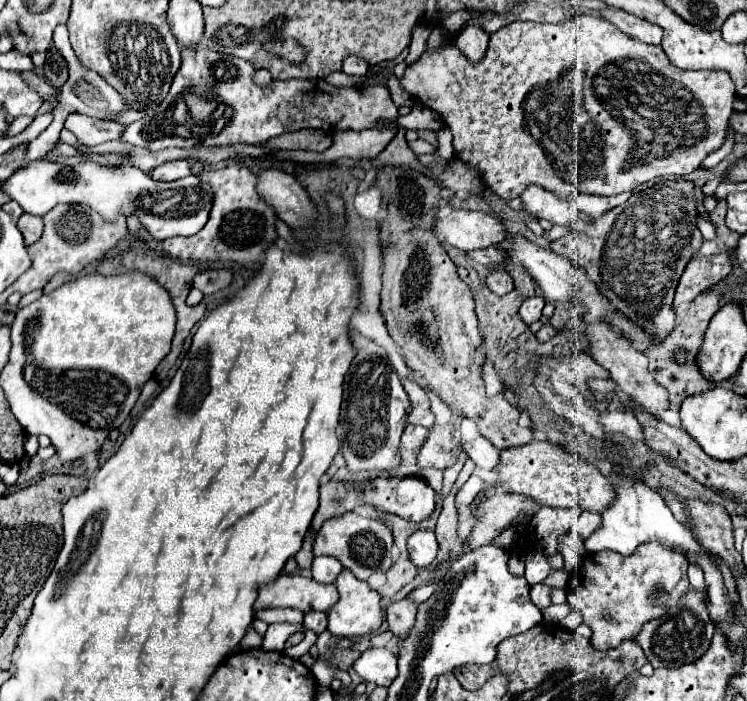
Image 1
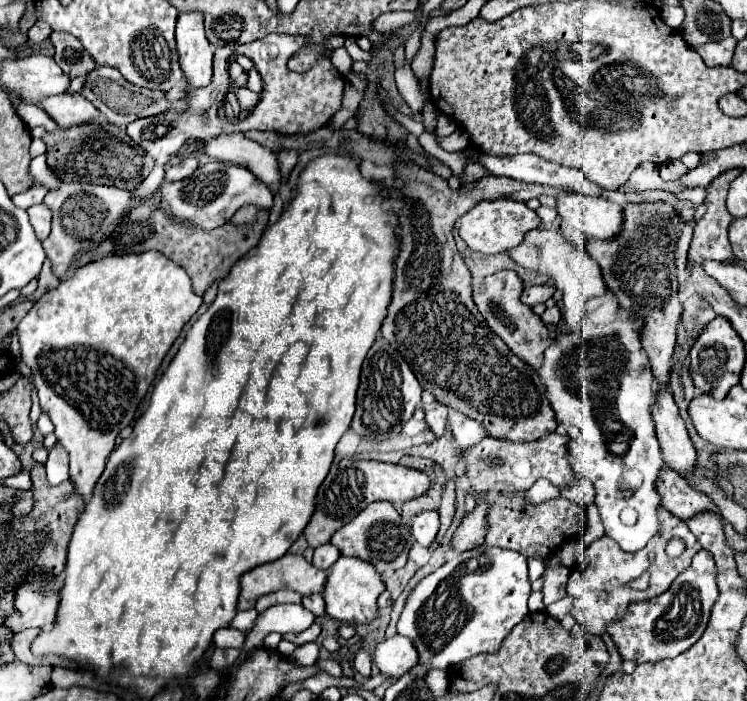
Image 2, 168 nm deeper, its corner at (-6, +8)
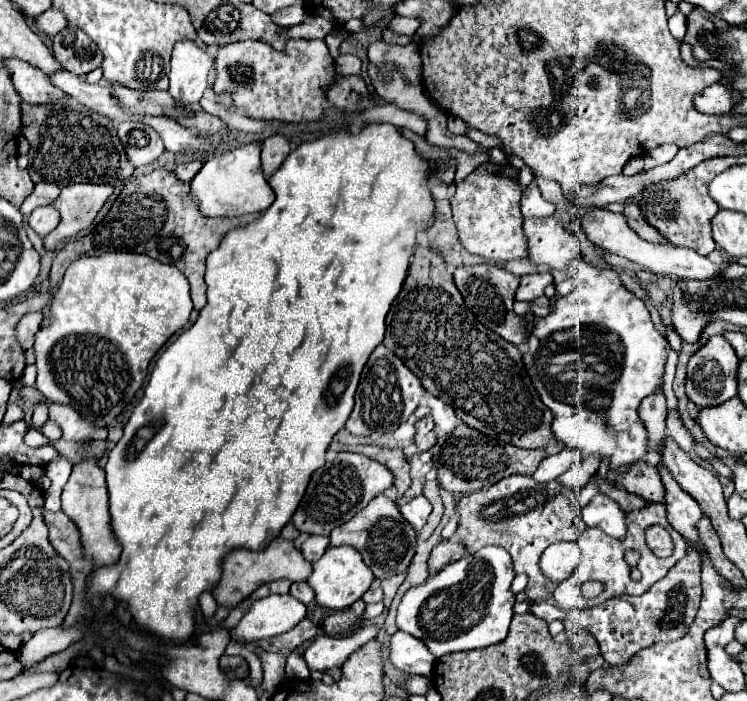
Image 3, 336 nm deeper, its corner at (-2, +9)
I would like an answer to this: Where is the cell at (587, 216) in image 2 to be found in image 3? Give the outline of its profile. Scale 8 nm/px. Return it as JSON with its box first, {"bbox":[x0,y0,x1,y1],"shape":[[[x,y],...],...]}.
{"bbox":[580,207,726,281],"shape":[[[596,207],[596,209],[588,209],[588,213],[580,221],[582,221],[582,227],[584,227],[588,239],[596,247],[602,247],[610,253],[626,257],[628,261],[634,261],[640,267],[652,269],[654,273],[662,273],[672,279],[676,279],[676,277],[698,279],[698,281],[722,279],[722,269],[726,269],[724,263],[712,263],[708,257],[698,255],[694,249],[676,247],[676,245],[656,245],[656,243],[648,243],[648,241],[640,239],[638,233],[634,233],[634,229],[630,229],[630,225],[626,225],[626,217],[622,217],[622,213],[612,213],[608,209]]]}

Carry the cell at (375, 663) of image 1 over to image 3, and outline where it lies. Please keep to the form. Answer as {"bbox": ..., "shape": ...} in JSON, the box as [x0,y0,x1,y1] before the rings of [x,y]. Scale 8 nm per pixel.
{"bbox":[388,631,436,677],"shape":[[[396,631],[390,637],[388,659],[396,669],[400,669],[404,673],[426,675],[426,677],[432,675],[434,661],[436,661],[436,657],[426,649],[426,645],[422,641],[418,641],[416,637],[412,637],[404,631]]]}

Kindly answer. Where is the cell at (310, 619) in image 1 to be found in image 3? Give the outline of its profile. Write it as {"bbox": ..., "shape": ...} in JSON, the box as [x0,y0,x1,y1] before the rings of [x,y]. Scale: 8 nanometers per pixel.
{"bbox":[290,583,314,605],"shape":[[[292,583],[290,587],[290,595],[296,597],[298,601],[302,601],[304,605],[308,605],[314,599],[314,591],[310,589],[308,583]]]}

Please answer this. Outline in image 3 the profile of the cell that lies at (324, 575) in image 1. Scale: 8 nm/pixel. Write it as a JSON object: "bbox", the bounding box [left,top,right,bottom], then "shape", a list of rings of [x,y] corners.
{"bbox":[302,535,330,563],"shape":[[[310,535],[302,545],[302,553],[310,563],[314,563],[314,561],[318,561],[318,557],[322,557],[322,553],[328,549],[328,545],[330,545],[328,537]]]}

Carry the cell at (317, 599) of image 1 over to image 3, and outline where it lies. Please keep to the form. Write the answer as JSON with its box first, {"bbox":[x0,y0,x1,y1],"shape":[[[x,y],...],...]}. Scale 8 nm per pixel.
{"bbox":[212,537,312,607],"shape":[[[278,537],[276,541],[270,543],[268,549],[264,551],[248,551],[248,549],[236,549],[232,553],[226,555],[224,565],[222,565],[224,573],[222,573],[222,581],[218,583],[218,587],[212,591],[214,599],[218,605],[222,607],[236,607],[240,601],[244,601],[250,593],[254,593],[260,585],[270,583],[270,581],[278,581],[278,579],[288,579],[290,583],[296,581],[306,581],[306,577],[310,577],[310,569],[312,563],[308,563],[302,553],[294,547],[292,541],[286,541],[282,537]]]}

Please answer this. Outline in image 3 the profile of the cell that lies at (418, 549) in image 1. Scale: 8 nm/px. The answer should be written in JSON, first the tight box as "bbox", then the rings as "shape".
{"bbox":[400,495,432,531],"shape":[[[424,495],[414,497],[414,499],[410,499],[408,503],[404,503],[404,505],[400,507],[402,517],[404,517],[416,531],[420,531],[420,529],[426,525],[426,519],[428,519],[430,511],[432,511],[432,505],[430,505],[430,501],[428,501]]]}

